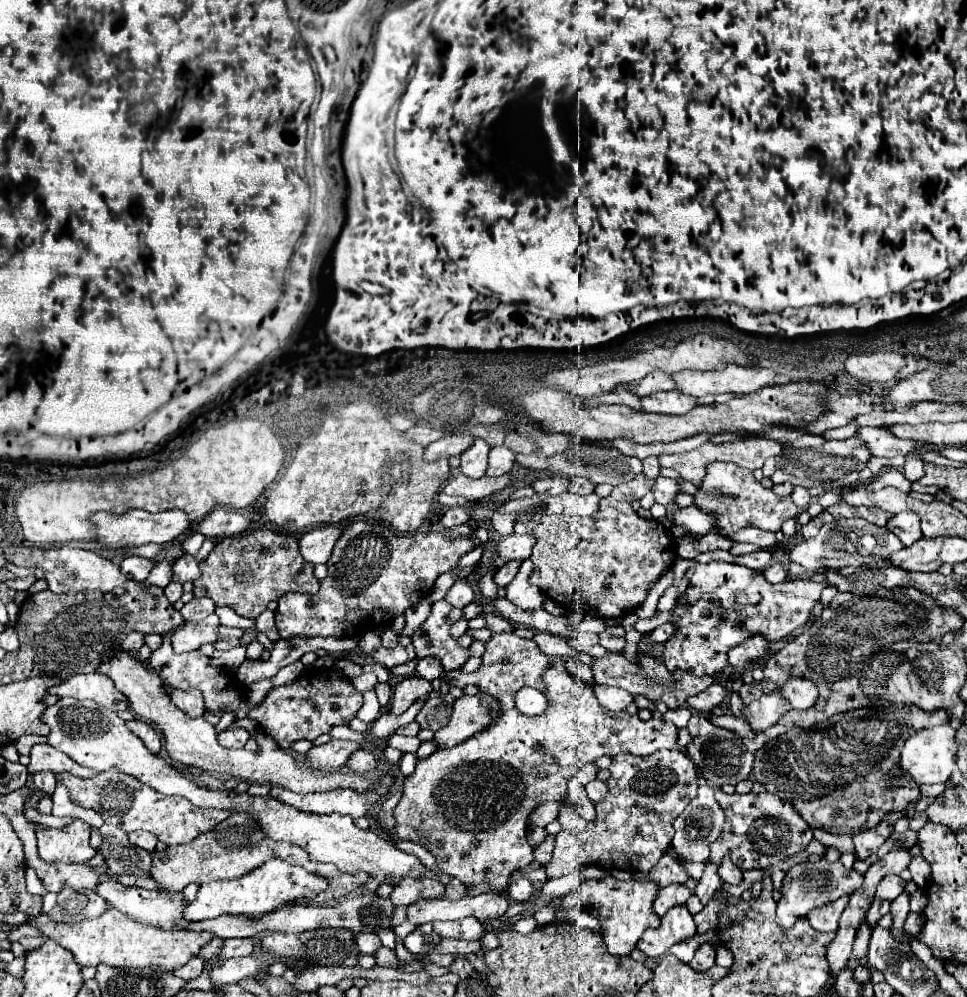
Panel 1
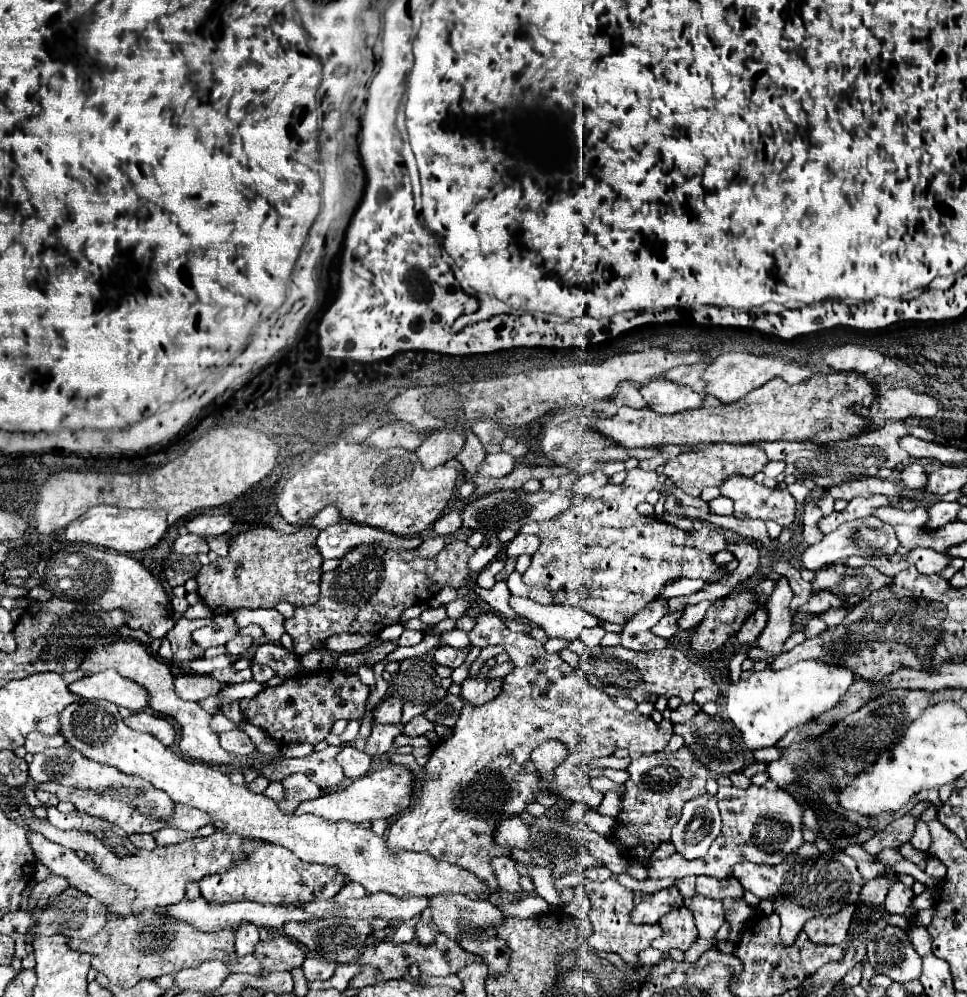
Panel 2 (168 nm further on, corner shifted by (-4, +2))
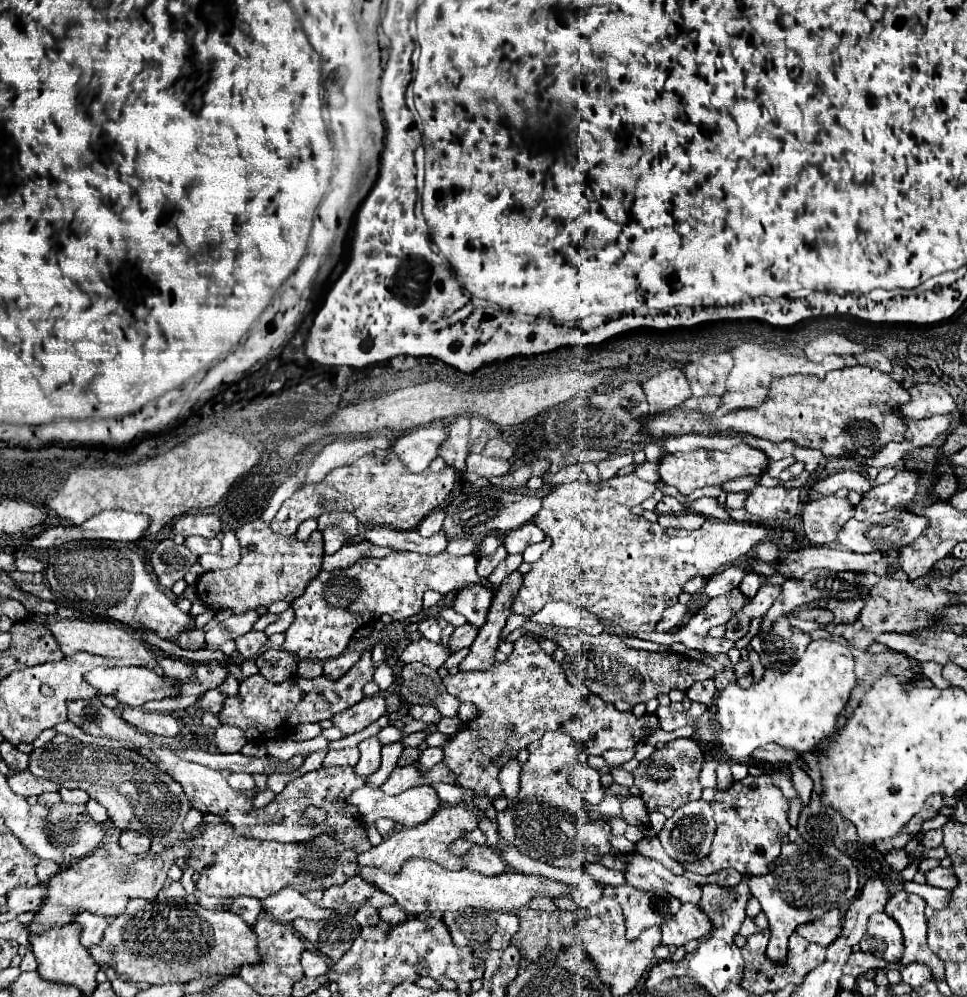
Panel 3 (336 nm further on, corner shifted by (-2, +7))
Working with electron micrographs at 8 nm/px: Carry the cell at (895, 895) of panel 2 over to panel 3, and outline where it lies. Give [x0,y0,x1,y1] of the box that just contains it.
[885,891,945,981]

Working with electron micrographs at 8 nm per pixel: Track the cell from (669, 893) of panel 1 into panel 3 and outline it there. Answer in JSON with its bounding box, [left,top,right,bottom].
[613,883,667,941]

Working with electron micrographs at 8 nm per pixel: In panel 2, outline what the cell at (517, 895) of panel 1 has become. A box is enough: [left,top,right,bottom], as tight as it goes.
[491,856,523,894]

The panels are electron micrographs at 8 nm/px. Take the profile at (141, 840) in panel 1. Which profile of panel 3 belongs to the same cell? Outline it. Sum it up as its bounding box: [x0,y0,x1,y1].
[119,831,149,853]

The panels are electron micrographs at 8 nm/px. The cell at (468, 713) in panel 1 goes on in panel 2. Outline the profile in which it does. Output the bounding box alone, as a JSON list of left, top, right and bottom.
[461,676,503,706]

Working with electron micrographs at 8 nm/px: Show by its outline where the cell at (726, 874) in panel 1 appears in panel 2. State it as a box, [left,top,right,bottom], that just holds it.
[733,844,863,946]

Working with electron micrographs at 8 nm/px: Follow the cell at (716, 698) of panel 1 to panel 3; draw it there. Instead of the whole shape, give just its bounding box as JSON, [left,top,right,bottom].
[685,679,715,705]

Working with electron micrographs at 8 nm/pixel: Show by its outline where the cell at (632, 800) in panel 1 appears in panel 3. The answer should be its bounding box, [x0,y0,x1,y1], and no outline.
[635,739,703,817]

